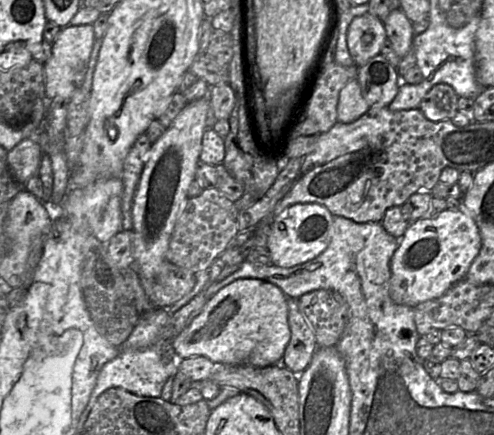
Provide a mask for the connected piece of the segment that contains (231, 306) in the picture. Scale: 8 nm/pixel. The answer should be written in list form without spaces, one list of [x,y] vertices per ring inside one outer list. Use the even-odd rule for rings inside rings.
[[[239,279],[219,290],[192,322],[170,342],[172,354],[179,359],[204,356],[216,363],[265,368],[281,365],[290,340],[288,304],[285,294],[274,284],[259,279]]]

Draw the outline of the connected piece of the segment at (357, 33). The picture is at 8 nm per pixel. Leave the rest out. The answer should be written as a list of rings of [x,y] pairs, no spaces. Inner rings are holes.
[[[369,13],[355,17],[348,28],[347,44],[355,64],[360,67],[381,54],[387,40],[384,22]]]

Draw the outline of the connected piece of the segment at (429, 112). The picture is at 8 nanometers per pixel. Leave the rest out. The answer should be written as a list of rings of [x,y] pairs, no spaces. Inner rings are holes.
[[[439,83],[424,96],[418,109],[432,122],[451,120],[458,112],[458,99],[453,87]]]

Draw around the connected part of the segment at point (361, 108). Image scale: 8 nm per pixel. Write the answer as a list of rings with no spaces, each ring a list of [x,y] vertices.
[[[357,77],[345,84],[339,93],[337,106],[338,122],[351,123],[359,119],[370,109],[362,95]]]

